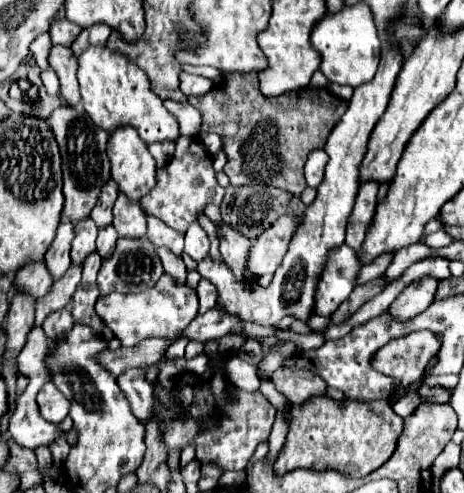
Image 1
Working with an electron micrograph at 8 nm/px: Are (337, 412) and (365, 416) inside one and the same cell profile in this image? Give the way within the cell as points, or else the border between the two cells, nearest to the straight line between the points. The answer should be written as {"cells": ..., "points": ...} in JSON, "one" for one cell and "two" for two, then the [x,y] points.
{"cells":"one","points":[[338,416]]}

